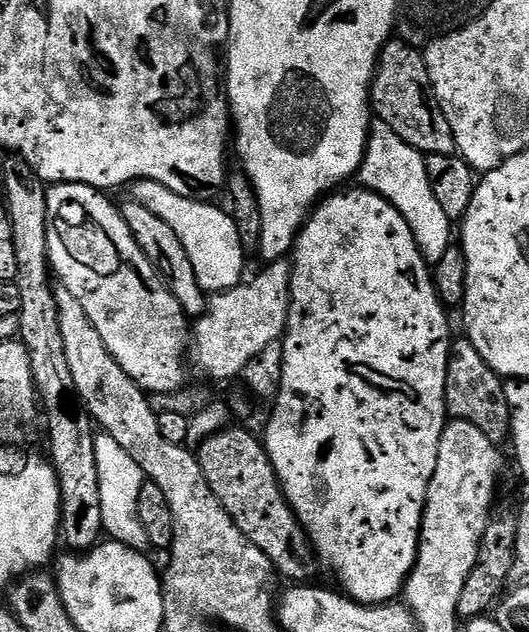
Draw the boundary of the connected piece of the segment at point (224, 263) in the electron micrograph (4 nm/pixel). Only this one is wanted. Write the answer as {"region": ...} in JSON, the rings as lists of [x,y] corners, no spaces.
{"region":[[[151,178],[138,179],[133,183],[132,190],[133,201],[144,204],[144,208],[160,216],[160,220],[164,220],[164,224],[176,232],[180,244],[184,244],[184,252],[188,252],[188,260],[192,260],[192,268],[196,271],[196,280],[202,290],[215,295],[243,281],[242,269],[246,266],[248,254],[242,248],[240,232],[236,232],[232,216],[228,216],[221,205],[210,200],[180,196],[172,192],[172,188],[164,188],[164,184]]]}

